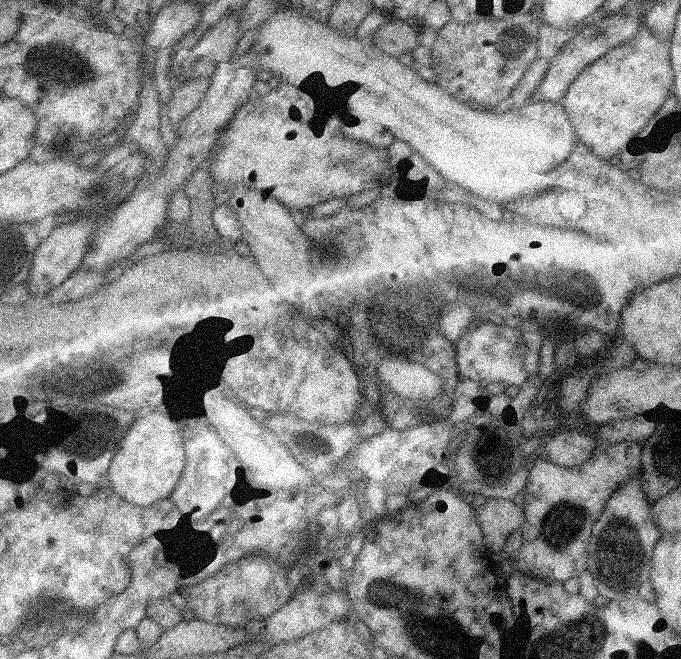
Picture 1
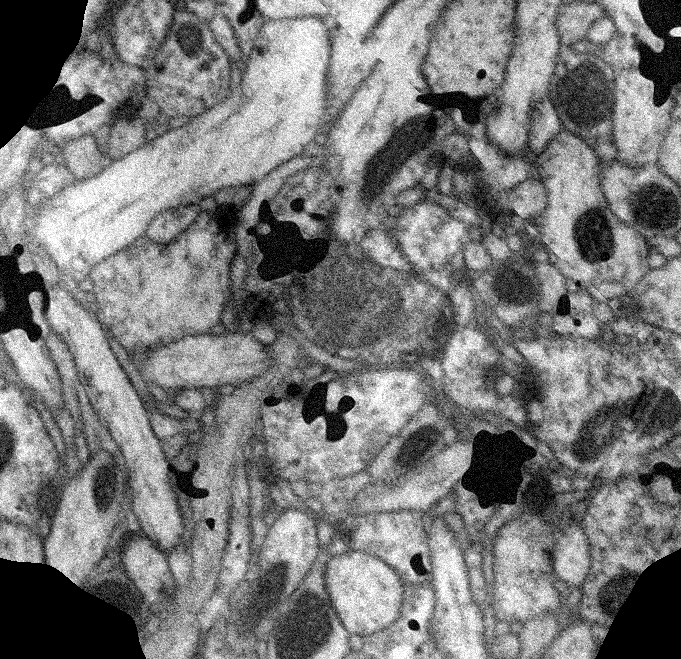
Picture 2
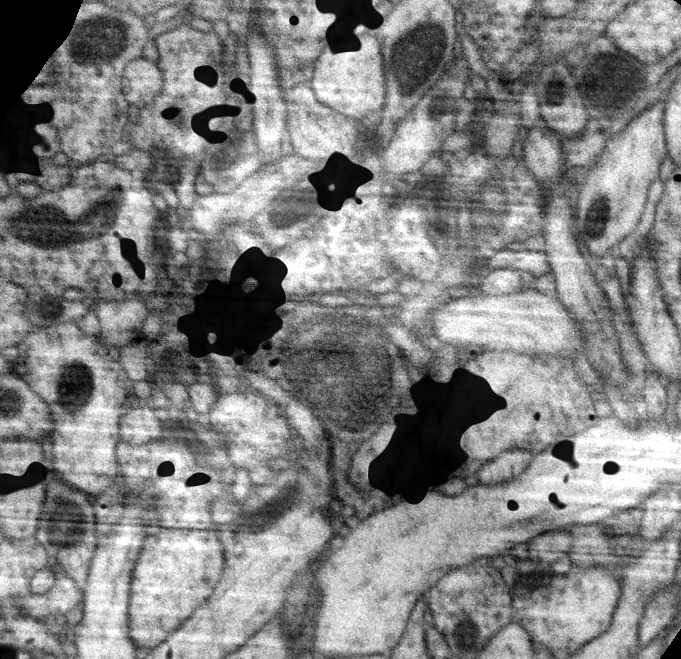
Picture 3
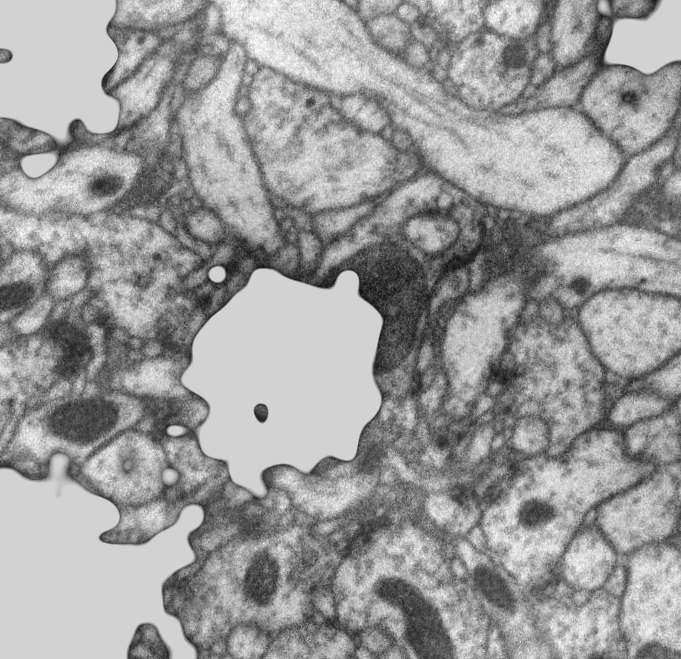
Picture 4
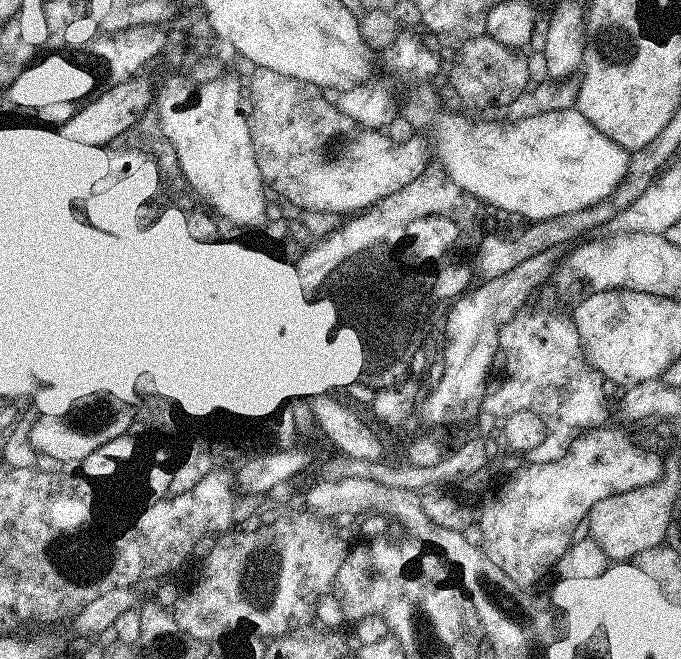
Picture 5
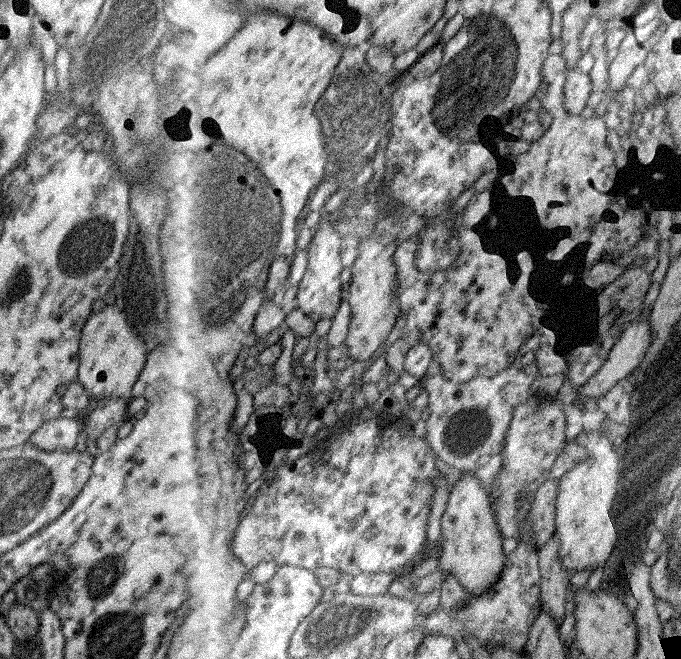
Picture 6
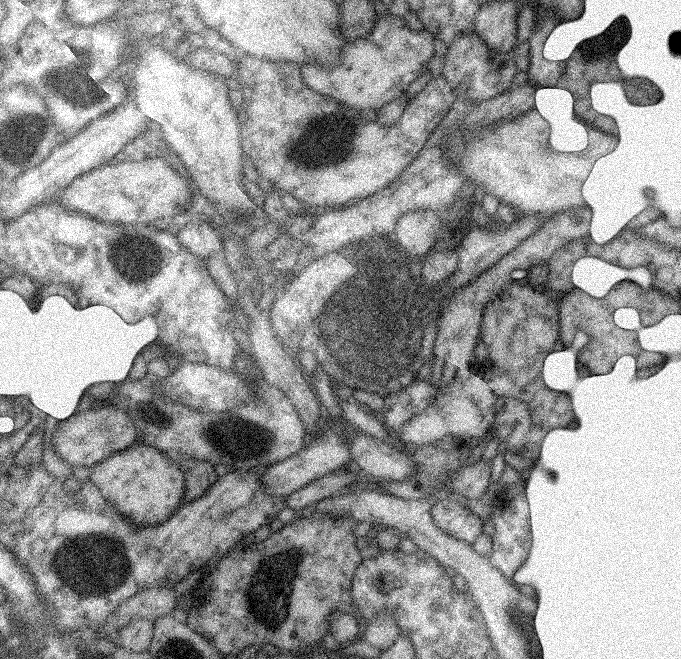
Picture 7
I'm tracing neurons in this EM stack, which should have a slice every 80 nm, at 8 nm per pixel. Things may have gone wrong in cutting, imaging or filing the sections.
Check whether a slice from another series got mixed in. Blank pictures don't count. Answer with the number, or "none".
6

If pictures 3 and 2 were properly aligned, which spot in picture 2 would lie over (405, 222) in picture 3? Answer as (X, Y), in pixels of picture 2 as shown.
(297, 452)

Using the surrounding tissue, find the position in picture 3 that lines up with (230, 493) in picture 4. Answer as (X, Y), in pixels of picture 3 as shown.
(269, 146)

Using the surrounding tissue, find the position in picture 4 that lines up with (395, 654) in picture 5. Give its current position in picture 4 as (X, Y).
(395, 654)

